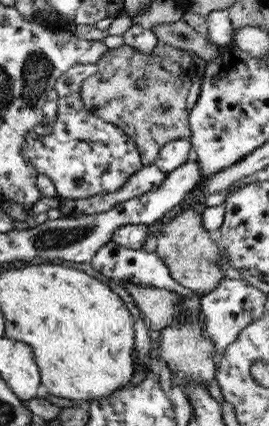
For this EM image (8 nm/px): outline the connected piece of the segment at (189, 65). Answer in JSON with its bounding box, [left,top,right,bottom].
[80,43,196,166]

